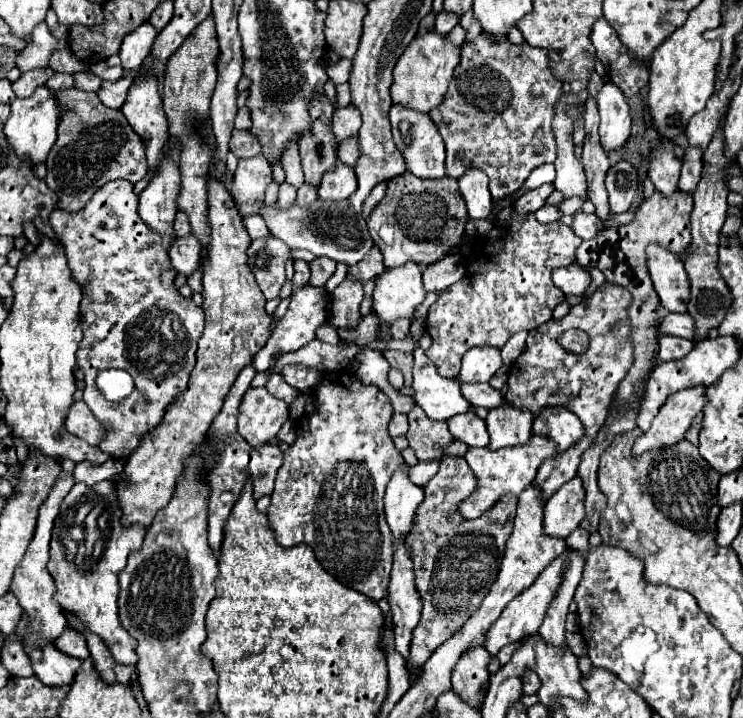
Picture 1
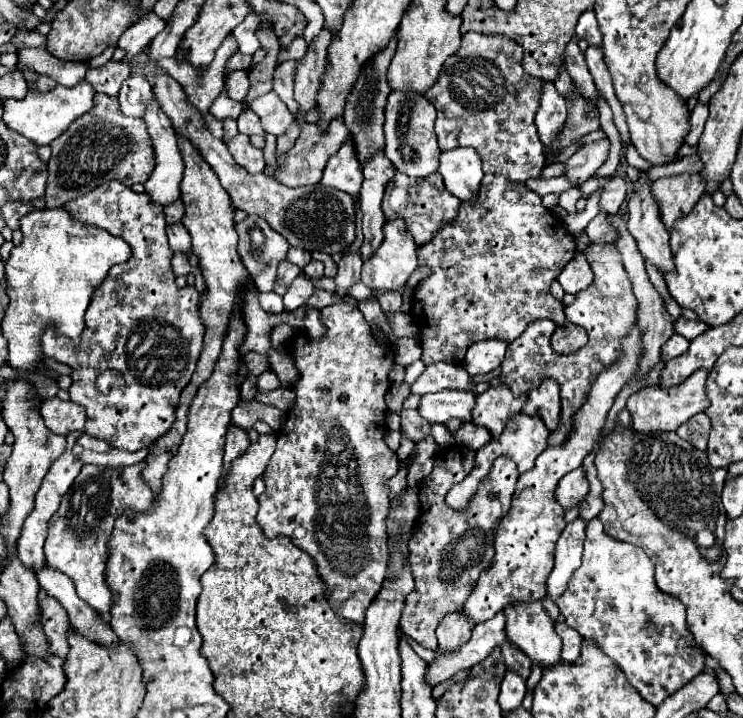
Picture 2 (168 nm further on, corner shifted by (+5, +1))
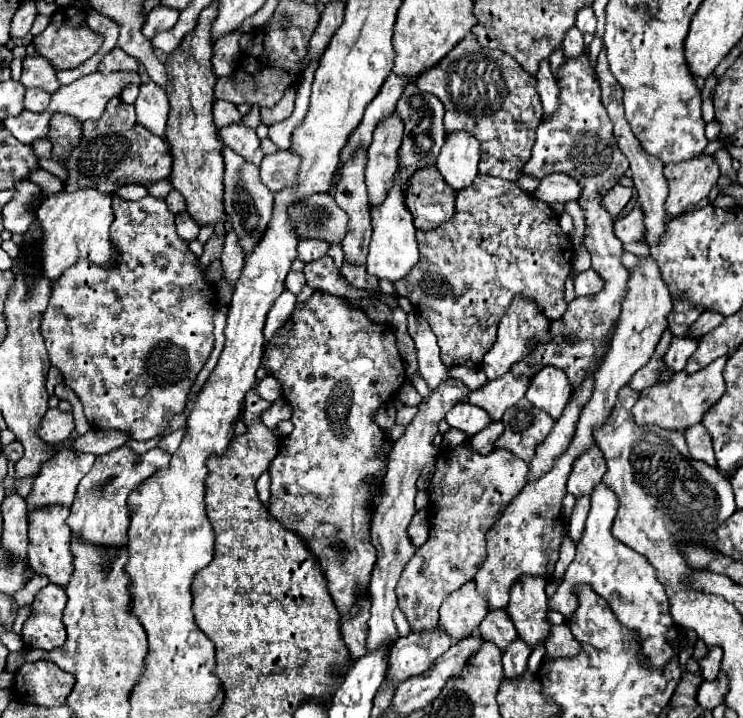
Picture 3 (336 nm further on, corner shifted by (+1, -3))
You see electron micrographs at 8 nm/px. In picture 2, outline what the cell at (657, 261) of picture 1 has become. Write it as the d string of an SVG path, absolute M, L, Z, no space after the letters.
M645 171L639 173L639 179L635 183L635 193L629 199L627 229L637 241L637 247L647 261L657 265L661 273L673 271L669 231L661 221L659 205L651 193L651 181Z

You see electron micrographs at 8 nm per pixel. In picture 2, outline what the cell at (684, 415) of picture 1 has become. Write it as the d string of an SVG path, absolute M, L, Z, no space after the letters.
M699 369L697 373L693 373L693 377L687 377L681 385L675 385L669 389L645 387L645 389L633 393L627 399L627 409L631 413L633 429L637 429L637 431L675 431L679 425L689 421L693 415L705 411L709 407L709 397L705 391L707 373L709 371Z

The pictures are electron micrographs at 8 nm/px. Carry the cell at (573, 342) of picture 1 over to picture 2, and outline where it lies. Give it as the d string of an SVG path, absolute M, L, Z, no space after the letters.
M485 175L483 181L481 181L481 189L479 189L479 195L477 195L477 205L465 205L465 201L461 203L461 209L459 209L459 215L451 221L451 225L445 225L445 229L439 229L439 233L433 237L433 241L421 245L417 249L417 255L419 255L419 267L421 265L427 265L431 269L431 275L421 279L419 285L415 287L415 299L413 299L413 309L411 309L411 317L413 317L413 323L419 327L421 331L421 347L423 347L423 355L421 355L421 361L425 365L429 363L437 363L437 361L443 361L443 363L451 363L451 365L463 365L463 359L465 359L465 353L469 349L469 345L477 343L477 341L485 341L485 339L503 339L503 341L513 341L517 339L525 327L537 319L550 319L556 324L555 333L551 337L551 345L557 353L561 355L569 355L584 347L587 344L587 333L582 327L577 327L573 323L566 321L564 315L564 307L561 301L557 301L551 293L549 293L549 285L551 281L557 277L557 273L561 273L561 269L565 269L565 265L575 257L577 249L575 249L575 239L573 235L565 229L563 221L549 209L545 209L541 205L541 195L537 195L535 191L531 191L523 181L509 181L505 177L497 177L497 175Z

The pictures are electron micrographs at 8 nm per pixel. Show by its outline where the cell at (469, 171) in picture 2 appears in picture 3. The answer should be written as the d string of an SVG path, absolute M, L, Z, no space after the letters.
M449 133L437 157L437 169L451 189L461 191L479 175L479 141L469 133Z

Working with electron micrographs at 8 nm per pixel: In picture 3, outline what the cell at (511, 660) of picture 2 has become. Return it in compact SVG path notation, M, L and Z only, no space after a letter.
M505 611L487 613L487 617L479 625L479 631L483 633L485 639L495 643L501 651L505 651L517 639L517 631L513 629L513 623L509 621L509 615Z

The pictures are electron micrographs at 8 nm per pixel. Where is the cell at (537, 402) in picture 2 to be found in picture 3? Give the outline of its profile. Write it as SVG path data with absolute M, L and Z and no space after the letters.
M545 367L541 373L537 373L537 377L531 379L525 397L537 409L543 409L553 419L559 419L571 399L571 387L561 369Z

